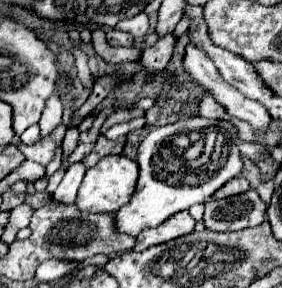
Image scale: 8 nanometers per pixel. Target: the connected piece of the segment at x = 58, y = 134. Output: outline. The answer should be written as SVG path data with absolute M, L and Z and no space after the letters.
M62 124L62 126L58 126L58 128L54 130L52 136L48 136L48 138L40 138L34 146L20 144L18 148L26 154L28 160L34 160L34 162L38 162L38 164L42 164L42 166L48 166L48 164L54 160L54 156L56 156L56 148L60 146L64 134L66 134L66 126Z

